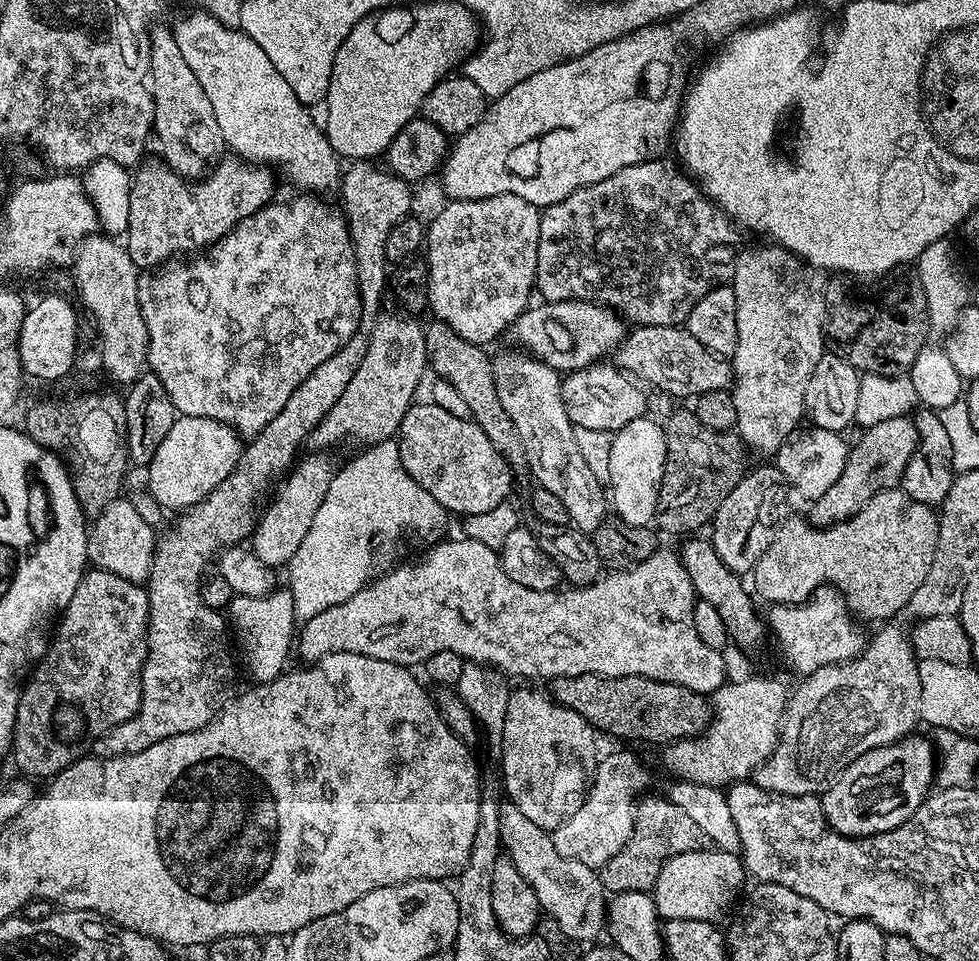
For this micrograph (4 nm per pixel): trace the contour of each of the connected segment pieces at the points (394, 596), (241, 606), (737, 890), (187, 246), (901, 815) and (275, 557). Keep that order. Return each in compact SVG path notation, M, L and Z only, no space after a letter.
M469 538L461 539L438 544L430 549L421 560L416 560L413 564L400 564L393 572L388 572L385 576L377 575L364 588L358 590L352 598L347 598L346 602L324 610L322 614L315 615L303 624L298 632L298 656L300 652L301 658L304 659L301 661L321 660L326 654L345 652L346 654L362 654L366 658L378 658L382 662L420 666L438 651L454 651L465 661L488 665L489 668L495 668L509 677L533 676L534 679L544 680L544 682L551 682L559 676L581 676L582 674L645 676L651 680L674 682L678 686L686 686L686 690L714 694L729 679L728 668L724 665L725 653L706 646L706 642L702 642L702 638L698 636L698 630L694 628L694 606L698 597L690 580L690 574L686 574L686 566L675 551L659 550L645 561L638 562L637 565L601 575L596 583L587 584L584 588L572 586L567 589L569 592L564 592L565 590L547 592L546 590L526 590L526 586L518 586L518 582L514 582L514 578L510 578L510 574L506 574L506 570L501 566L497 549L486 546L480 541Z
M275 590L264 597L233 595L232 601L228 603L226 616L230 621L230 632L234 637L239 659L242 661L243 671L245 668L254 678L255 683L264 683L279 677L285 671L284 663L287 662L288 655L291 652L293 655L294 633L298 628L290 592Z
M703 848L668 859L659 871L652 895L661 919L710 921L718 924L737 905L747 878L743 859L737 853Z
M241 158L221 159L199 182L189 182L163 159L155 159L145 159L135 169L130 190L130 222L126 233L126 247L130 258L140 270L155 270L161 267L169 258L175 257L172 256L175 252L191 253L193 250L203 250L208 245L215 244L238 222L254 214L259 208L273 203L272 191L276 188L276 180L268 173L271 171L259 163L251 163Z
M920 734L905 736L903 740L895 740L881 748L870 750L862 754L850 766L846 766L844 773L835 780L831 788L823 793L824 817L828 819L829 826L843 836L873 836L879 832L889 832L902 822L913 816L925 800L928 799L934 788L934 744L931 739L923 740Z
M305 455L299 459L291 471L283 477L282 483L275 489L276 497L272 501L271 499L267 501L268 509L265 512L263 509L262 515L256 521L256 529L252 531L250 537L252 553L272 569L287 566L294 558L298 546L310 532L314 514L317 513L318 506L322 505L322 500L330 487L334 475L334 465L332 466L332 460L328 457L331 455L312 455L316 456Z

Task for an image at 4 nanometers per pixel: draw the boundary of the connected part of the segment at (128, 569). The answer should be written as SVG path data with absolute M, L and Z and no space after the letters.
M118 498L106 506L106 510L99 512L91 521L88 529L88 562L92 568L101 568L110 574L118 574L118 578L126 578L130 582L143 585L148 579L148 572L152 569L152 559L156 553L157 533L152 533L148 520L125 498Z

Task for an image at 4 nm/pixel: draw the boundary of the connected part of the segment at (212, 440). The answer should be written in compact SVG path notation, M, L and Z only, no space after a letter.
M177 415L174 426L162 438L158 450L154 450L154 458L146 466L148 472L148 492L164 508L176 508L183 510L191 508L210 490L214 490L234 470L242 451L242 437L235 428L229 424L218 422L214 418L198 418L197 416Z

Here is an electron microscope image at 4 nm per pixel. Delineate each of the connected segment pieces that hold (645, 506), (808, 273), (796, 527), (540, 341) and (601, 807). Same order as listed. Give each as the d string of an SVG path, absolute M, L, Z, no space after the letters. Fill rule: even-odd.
M650 416L634 419L613 433L608 483L610 502L617 517L630 526L647 527L655 519L668 457L666 433L665 427L650 419Z
M764 242L757 248L748 248L736 256L736 269L732 275L730 286L734 290L734 302L738 306L738 342L734 354L730 358L732 375L734 377L734 387L731 389L734 407L737 410L737 420L735 431L741 440L753 453L756 452L776 452L785 447L786 441L794 432L801 427L800 419L805 419L804 399L806 398L806 386L810 386L810 374L814 374L814 366L826 355L826 341L824 339L824 318L828 314L828 303L826 302L826 276L819 268L809 264L806 260L801 260L799 256L793 254L788 248L782 248L775 242Z
M899 486L874 494L874 498L870 498L870 502L866 502L866 506L858 510L858 514L840 524L817 528L804 518L785 519L776 529L774 542L770 542L766 554L758 558L756 567L752 569L751 587L761 601L768 600L767 603L773 605L802 604L812 599L812 593L817 588L831 586L844 595L853 616L861 621L888 622L896 618L892 616L899 617L903 613L910 598L914 598L914 590L918 590L918 586L926 582L926 574L930 574L934 550L938 546L939 529L940 521L933 505L914 502L914 498L907 496Z
M554 300L525 308L512 323L510 336L523 351L546 362L561 374L576 372L615 353L626 335L626 321L619 312L594 300ZM625 327L625 328L624 328Z
M612 752L605 760L603 757L597 763L596 773L592 775L592 787L578 810L574 810L572 817L551 833L554 846L558 846L558 854L597 870L603 868L610 858L614 858L614 854L618 854L618 850L622 850L622 846L626 846L634 830L638 797L647 784L648 772L634 753Z

